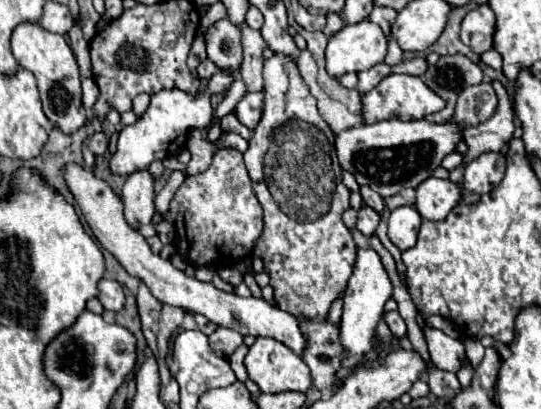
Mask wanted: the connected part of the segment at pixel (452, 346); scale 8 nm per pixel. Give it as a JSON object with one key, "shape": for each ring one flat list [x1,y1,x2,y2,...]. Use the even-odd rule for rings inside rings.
{"shape":[[427,324,421,330,423,330,427,346,429,346,431,362,441,370,457,372,461,368,461,358,465,358,463,344,459,340,443,334,441,330,427,326]]}

